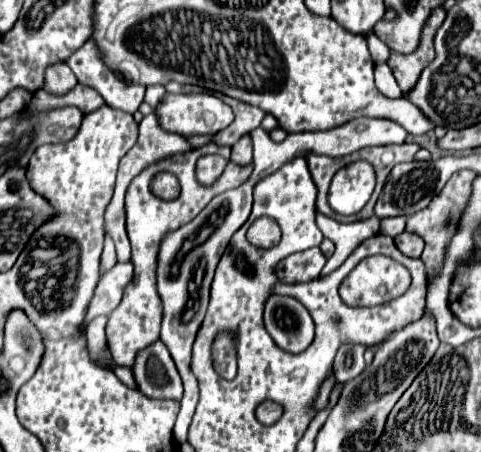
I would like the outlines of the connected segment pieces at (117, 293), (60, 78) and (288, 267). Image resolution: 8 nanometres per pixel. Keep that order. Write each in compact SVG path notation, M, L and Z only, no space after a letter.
M118 262L112 270L108 270L96 290L94 290L94 296L88 304L88 310L86 310L86 318L80 326L80 330L86 330L86 324L90 320L94 320L96 316L110 316L112 310L120 304L122 300L122 292L126 288L126 284L130 282L132 278L132 262Z
M56 63L48 67L46 70L46 90L50 94L66 94L76 86L76 78L72 74L72 70L65 63Z
M318 248L304 250L300 254L292 254L284 258L276 266L276 276L280 282L296 284L296 282L310 282L320 276L320 270L324 268L326 258Z

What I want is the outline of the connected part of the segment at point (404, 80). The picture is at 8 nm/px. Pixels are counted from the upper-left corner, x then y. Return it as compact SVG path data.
M438 8L438 12L434 12L434 16L430 16L430 20L426 22L426 28L422 32L422 44L414 54L410 54L410 56L392 54L390 56L388 66L392 68L394 78L404 94L408 94L416 86L422 70L434 60L434 34L438 30L438 24L444 22L444 18L446 18L444 8Z

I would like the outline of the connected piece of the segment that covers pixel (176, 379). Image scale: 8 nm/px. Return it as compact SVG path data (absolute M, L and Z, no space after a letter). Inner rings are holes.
M154 342L150 348L138 352L132 372L140 392L148 398L182 400L182 380L168 348L162 342Z

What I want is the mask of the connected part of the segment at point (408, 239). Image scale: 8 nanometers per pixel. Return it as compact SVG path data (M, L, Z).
M402 232L394 238L394 242L398 244L398 250L410 258L420 258L420 254L424 250L424 240L414 232Z

